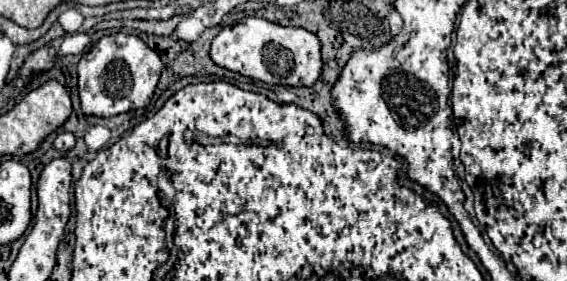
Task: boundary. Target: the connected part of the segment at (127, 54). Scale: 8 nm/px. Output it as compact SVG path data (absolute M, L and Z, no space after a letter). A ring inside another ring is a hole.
M132 34L102 36L78 62L78 94L82 112L92 116L118 116L136 108L146 108L160 80L160 56Z

